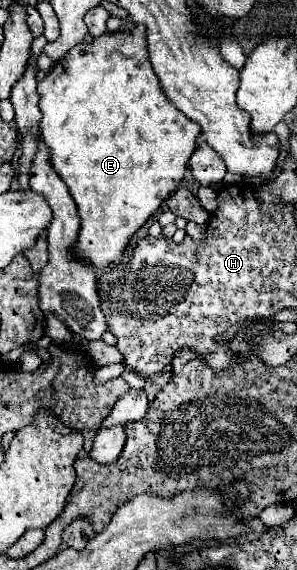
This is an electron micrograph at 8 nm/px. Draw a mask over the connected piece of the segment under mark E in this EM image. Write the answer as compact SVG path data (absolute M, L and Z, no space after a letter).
M140 24L132 26L132 28L120 28L116 32L106 32L98 38L94 38L88 44L78 44L74 46L60 62L54 64L54 68L46 74L46 78L42 82L38 82L38 94L40 94L40 110L42 110L42 120L40 120L40 134L42 140L48 144L50 152L52 152L52 166L56 170L56 174L64 180L64 184L68 186L72 198L78 204L78 214L82 218L82 228L80 228L80 238L76 242L76 254L80 258L86 258L92 266L96 268L106 268L110 264L114 264L116 260L122 258L128 240L136 234L136 230L160 208L160 204L178 188L180 180L186 174L188 168L188 160L192 156L192 152L196 150L196 140L200 136L200 126L196 126L194 122L190 122L188 118L184 118L184 114L180 114L180 110L176 110L172 104L168 104L162 86L154 74L154 70L150 68L148 62L148 54L146 54L146 28Z

